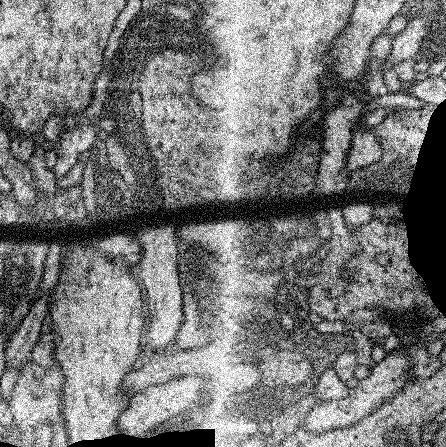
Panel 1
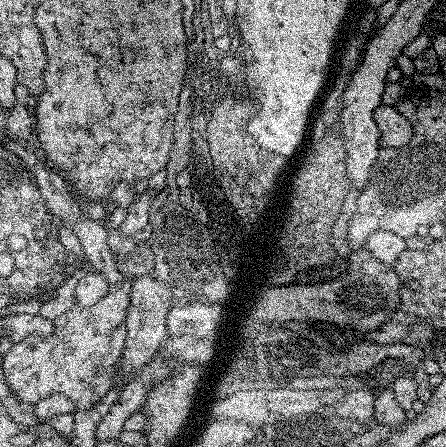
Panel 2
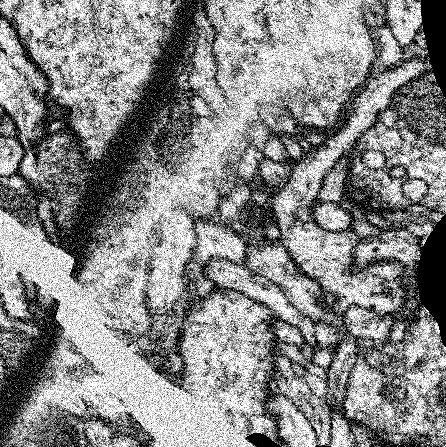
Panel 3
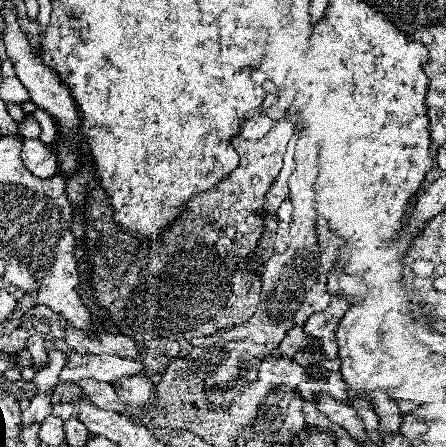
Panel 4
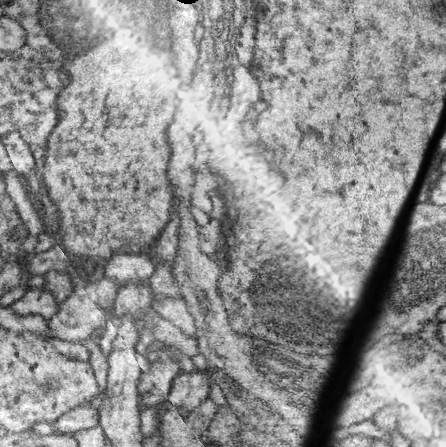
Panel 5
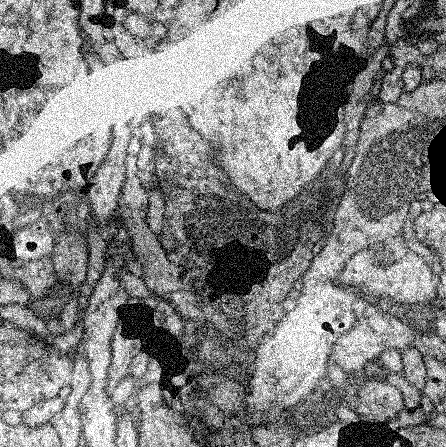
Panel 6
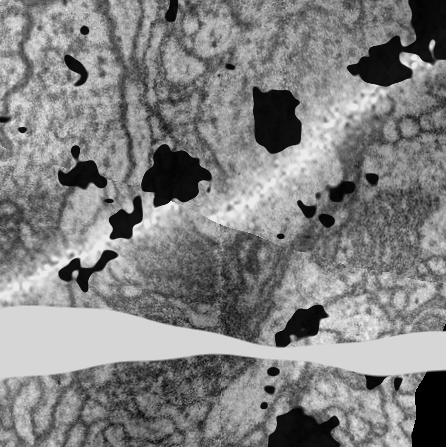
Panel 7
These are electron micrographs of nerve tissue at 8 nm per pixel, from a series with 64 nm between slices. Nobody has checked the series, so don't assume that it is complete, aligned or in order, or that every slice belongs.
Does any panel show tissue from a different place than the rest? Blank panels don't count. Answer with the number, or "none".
none

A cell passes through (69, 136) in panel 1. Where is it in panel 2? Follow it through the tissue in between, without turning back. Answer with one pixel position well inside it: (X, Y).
(136, 220)

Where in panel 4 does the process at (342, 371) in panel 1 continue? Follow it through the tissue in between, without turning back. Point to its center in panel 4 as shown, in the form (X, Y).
(52, 432)

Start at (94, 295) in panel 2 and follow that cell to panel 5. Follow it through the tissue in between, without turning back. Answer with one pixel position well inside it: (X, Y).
(38, 302)

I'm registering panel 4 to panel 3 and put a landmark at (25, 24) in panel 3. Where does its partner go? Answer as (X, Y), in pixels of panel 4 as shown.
(76, 76)

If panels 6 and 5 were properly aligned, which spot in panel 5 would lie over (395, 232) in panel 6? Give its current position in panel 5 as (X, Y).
(423, 328)

